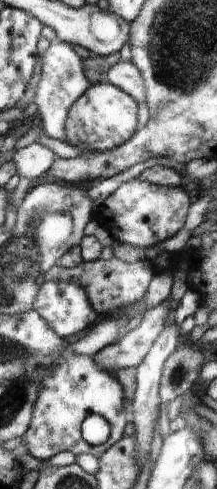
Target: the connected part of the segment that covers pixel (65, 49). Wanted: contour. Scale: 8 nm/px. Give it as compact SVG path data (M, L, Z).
M59 40L51 43L42 56L41 78L37 85L33 103L38 106L42 118L42 133L50 138L68 142L65 130L68 108L91 86L85 76L83 62L72 46Z

